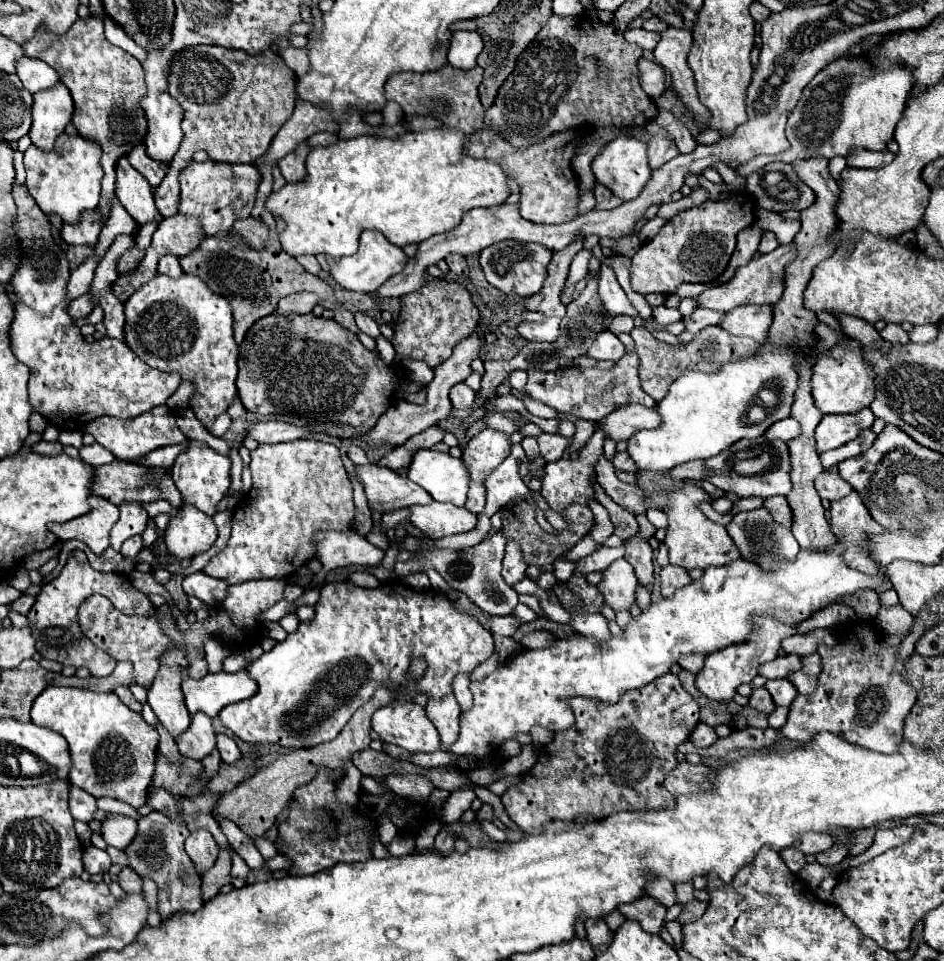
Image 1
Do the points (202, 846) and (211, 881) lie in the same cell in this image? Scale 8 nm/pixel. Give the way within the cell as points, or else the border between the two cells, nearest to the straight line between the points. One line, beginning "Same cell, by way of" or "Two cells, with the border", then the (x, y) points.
Two cells, with the border (201, 877), (208, 870), (210, 870), (210, 868), (212, 868), (212, 866), (214, 866), (214, 864), (216, 863), (216, 860), (219, 856), (219, 848)

